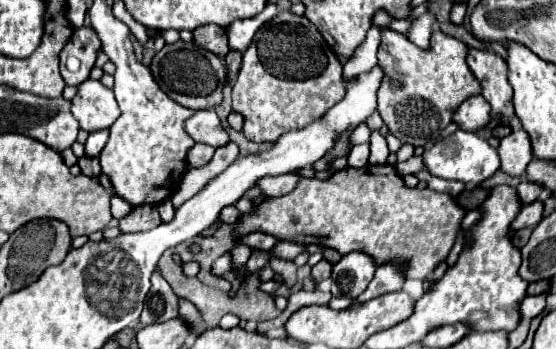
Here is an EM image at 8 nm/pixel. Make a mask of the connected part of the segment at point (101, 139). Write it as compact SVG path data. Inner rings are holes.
M110 130L92 132L86 140L86 156L98 156L102 152L104 144L108 142L108 136L110 136Z

